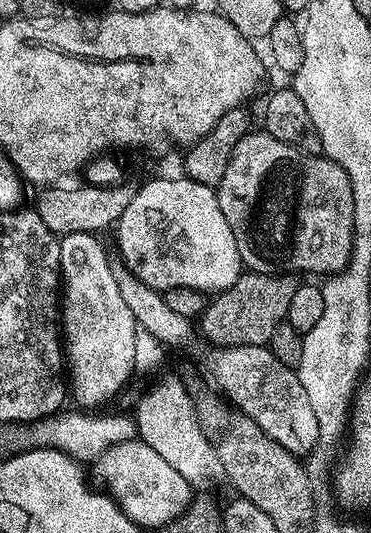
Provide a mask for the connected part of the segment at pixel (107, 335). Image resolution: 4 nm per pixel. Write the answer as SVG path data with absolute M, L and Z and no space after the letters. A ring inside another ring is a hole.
M82 231L81 233L69 233L62 236L59 241L61 257L59 258L59 273L61 276L61 342L65 348L65 367L69 372L69 387L73 392L73 399L76 399L78 406L83 409L99 409L102 403L107 403L127 382L130 381L131 375L135 371L135 358L133 357L133 341L137 324L133 313L129 313L129 305L125 305L125 300L121 298L121 289L117 289L117 281L113 277L112 260L107 260L107 251L103 248L103 243L98 234Z

